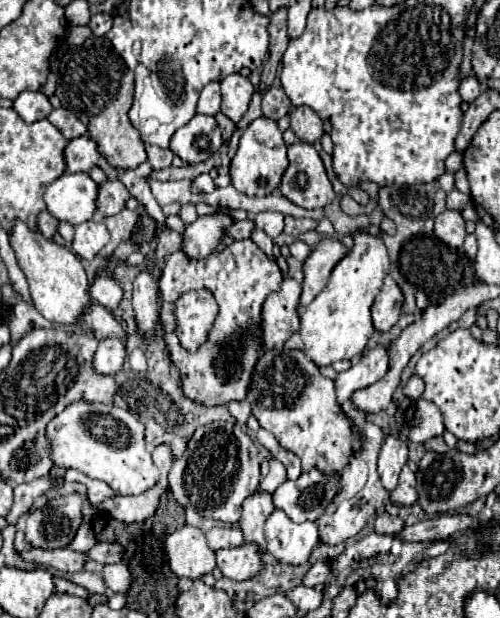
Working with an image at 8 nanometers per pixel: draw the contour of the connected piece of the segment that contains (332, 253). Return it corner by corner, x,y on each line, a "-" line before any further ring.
325,238
311,250
309,258
303,264
305,280
301,292
301,306
307,306
325,288
333,266
345,256
345,252
347,248
335,238

